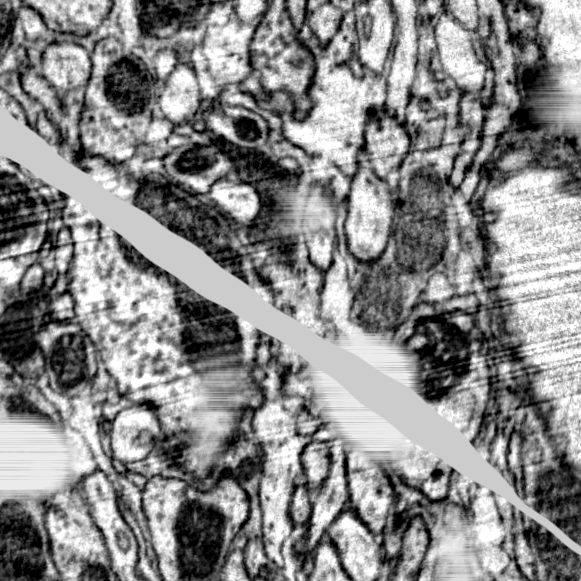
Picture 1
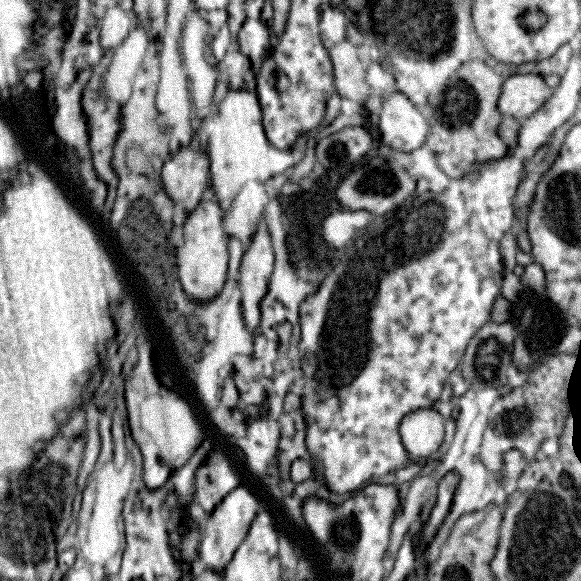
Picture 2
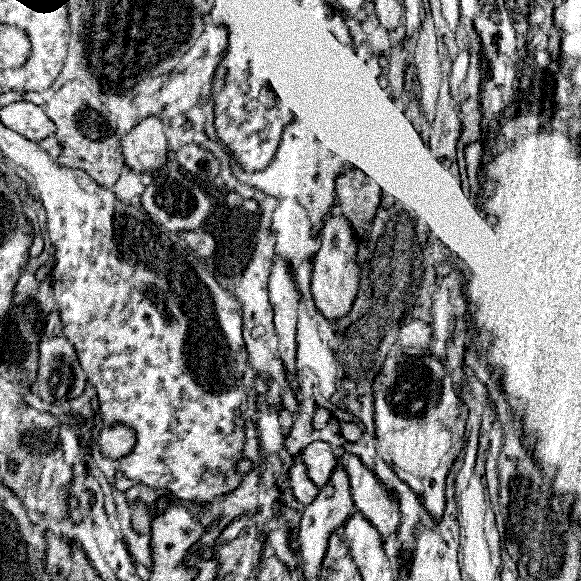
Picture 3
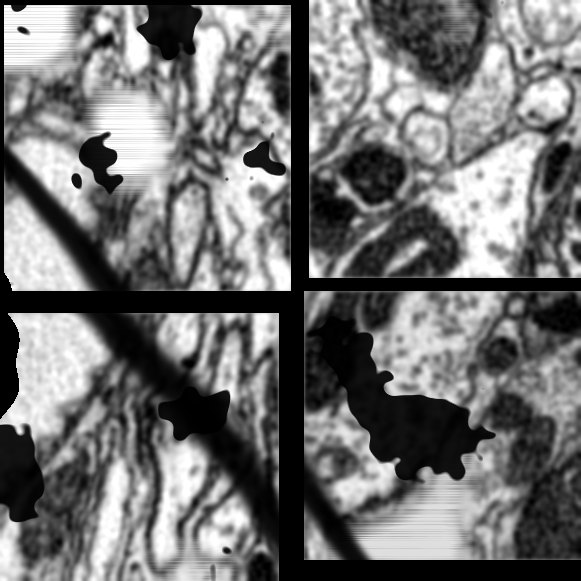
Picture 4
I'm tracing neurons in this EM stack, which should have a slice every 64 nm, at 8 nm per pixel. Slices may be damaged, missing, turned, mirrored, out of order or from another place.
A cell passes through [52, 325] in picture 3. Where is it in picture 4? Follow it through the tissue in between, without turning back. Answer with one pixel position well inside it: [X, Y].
[518, 307]

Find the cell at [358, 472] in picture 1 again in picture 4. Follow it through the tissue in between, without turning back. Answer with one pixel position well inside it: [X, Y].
[221, 533]

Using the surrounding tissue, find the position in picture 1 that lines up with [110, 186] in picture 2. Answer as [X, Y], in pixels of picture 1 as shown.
[454, 165]

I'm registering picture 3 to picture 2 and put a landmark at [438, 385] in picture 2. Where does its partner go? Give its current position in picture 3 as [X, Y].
[107, 393]

